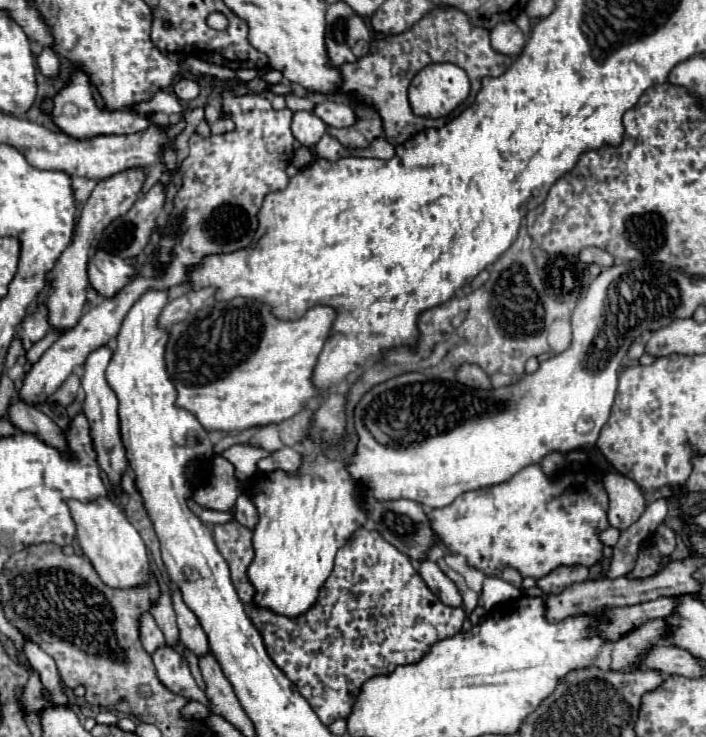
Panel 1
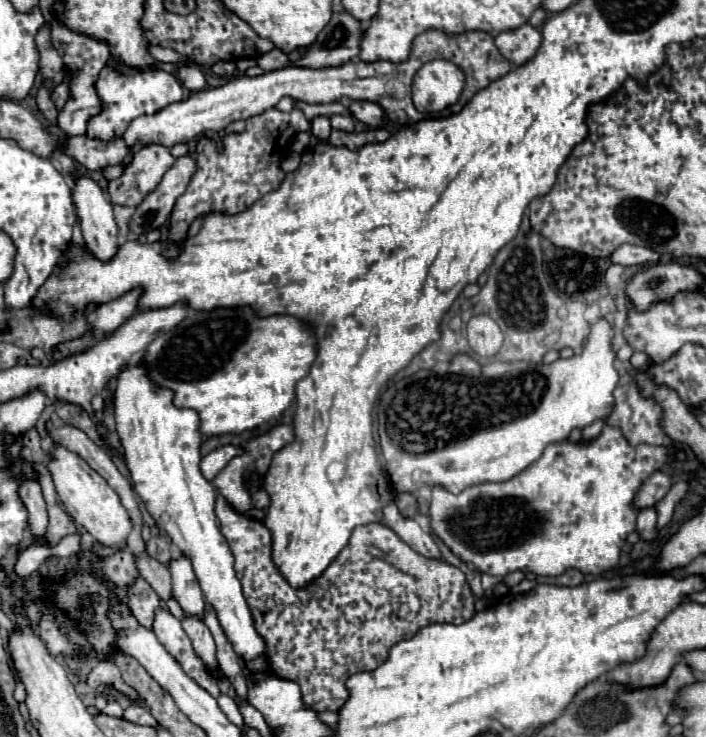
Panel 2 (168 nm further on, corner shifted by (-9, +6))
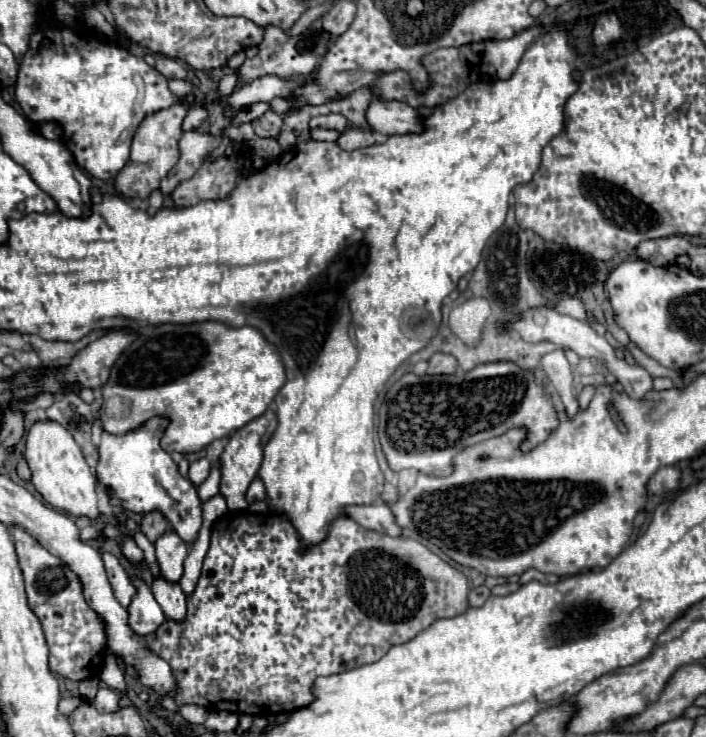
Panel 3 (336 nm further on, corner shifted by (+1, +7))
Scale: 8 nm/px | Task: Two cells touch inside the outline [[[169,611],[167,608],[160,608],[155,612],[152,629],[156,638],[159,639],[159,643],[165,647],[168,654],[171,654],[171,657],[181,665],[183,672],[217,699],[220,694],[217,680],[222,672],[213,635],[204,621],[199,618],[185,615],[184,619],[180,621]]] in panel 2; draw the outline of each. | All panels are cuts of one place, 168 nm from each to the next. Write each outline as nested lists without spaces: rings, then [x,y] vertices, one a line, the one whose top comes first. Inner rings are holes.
[[[160,608],[155,612],[152,629],[156,638],[181,665],[183,672],[217,699],[220,694],[218,676],[208,672],[206,664],[195,652],[191,639],[183,630],[182,621],[169,611],[167,608]]]
[[[184,616],[182,620],[183,630],[191,639],[195,652],[199,655],[206,669],[213,675],[221,676],[221,668],[217,659],[217,647],[215,639],[204,621],[199,618]]]

